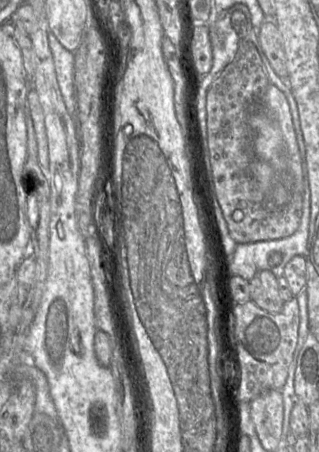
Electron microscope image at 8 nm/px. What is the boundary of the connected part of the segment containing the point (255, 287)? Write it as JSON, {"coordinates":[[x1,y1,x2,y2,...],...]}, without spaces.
{"coordinates":[[271,271,258,272,249,283,251,301,258,307,270,313,278,313,282,310,285,302,279,292,278,278]]}

